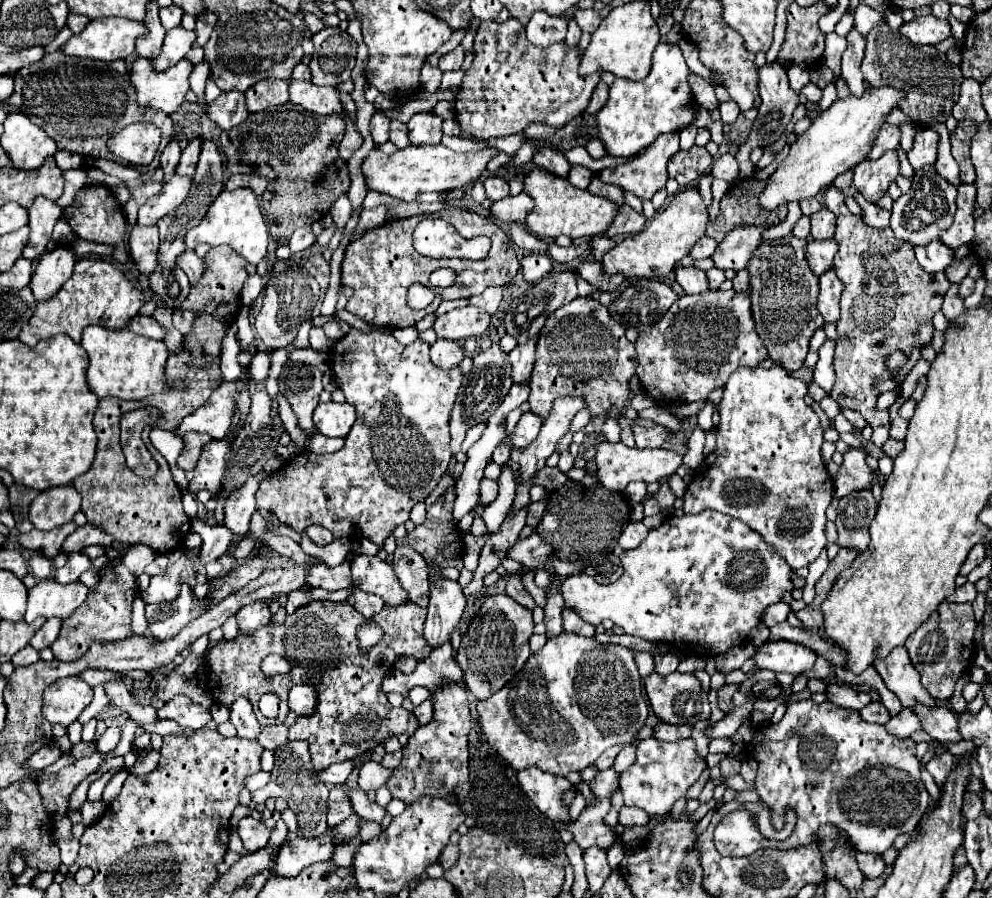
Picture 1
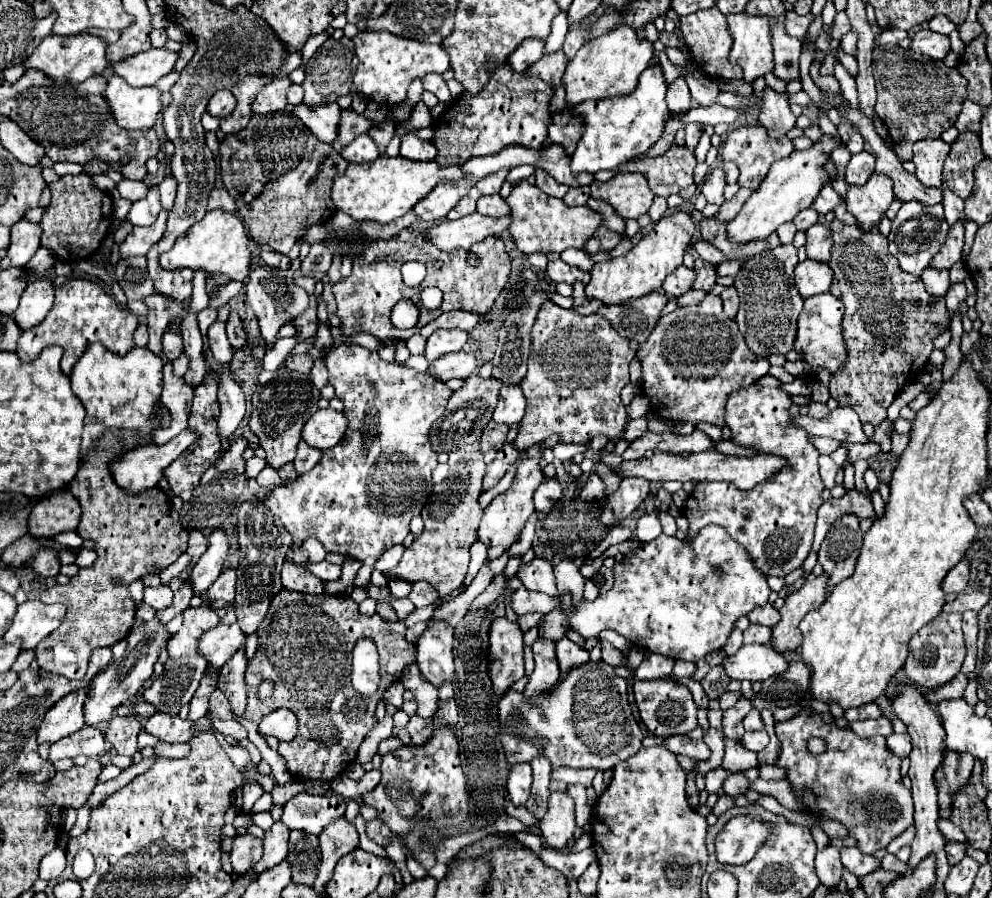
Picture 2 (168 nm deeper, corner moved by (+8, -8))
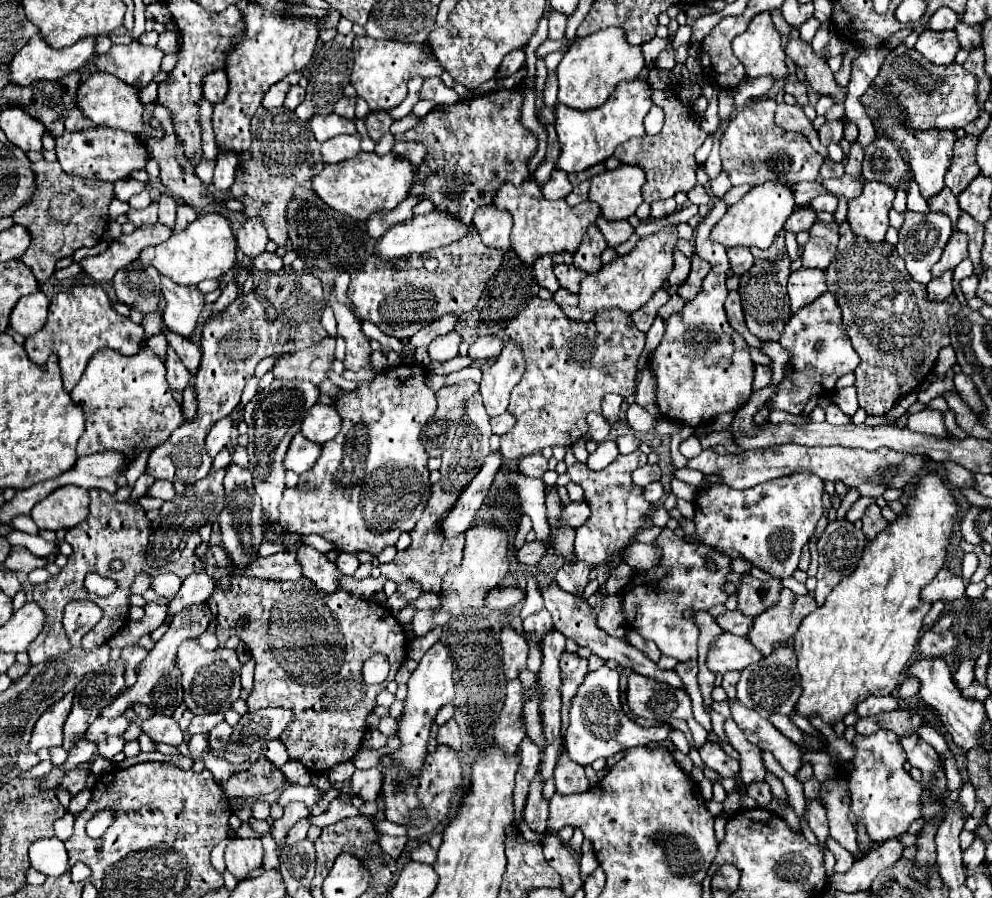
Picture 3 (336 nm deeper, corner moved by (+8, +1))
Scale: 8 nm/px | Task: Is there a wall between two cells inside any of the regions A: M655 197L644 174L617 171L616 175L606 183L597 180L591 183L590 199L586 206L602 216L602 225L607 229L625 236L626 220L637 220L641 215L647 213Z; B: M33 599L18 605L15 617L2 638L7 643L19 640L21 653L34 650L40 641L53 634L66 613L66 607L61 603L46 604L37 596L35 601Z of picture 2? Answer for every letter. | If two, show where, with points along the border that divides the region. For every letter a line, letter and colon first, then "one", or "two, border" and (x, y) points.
A: two, border (590, 198), (600, 198), (625, 220)
B: one

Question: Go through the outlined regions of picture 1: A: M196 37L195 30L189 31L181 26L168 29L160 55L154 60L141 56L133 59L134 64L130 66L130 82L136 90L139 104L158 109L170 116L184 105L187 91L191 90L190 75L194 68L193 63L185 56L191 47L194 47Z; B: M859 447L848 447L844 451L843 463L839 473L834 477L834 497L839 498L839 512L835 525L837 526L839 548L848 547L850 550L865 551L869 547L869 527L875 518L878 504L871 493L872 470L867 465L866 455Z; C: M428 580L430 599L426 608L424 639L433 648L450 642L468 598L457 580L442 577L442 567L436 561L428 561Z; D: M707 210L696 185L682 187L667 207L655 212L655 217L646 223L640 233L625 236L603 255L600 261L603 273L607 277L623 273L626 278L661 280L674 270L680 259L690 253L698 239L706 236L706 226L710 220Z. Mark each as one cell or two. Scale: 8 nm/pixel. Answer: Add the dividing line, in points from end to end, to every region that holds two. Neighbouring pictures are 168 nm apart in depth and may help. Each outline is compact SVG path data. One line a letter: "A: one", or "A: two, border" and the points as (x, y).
A: two, border (184, 58), (162, 70), (157, 70), (153, 67), (154, 60)
B: two, border (869, 490), (855, 490), (839, 498)
C: one
D: one

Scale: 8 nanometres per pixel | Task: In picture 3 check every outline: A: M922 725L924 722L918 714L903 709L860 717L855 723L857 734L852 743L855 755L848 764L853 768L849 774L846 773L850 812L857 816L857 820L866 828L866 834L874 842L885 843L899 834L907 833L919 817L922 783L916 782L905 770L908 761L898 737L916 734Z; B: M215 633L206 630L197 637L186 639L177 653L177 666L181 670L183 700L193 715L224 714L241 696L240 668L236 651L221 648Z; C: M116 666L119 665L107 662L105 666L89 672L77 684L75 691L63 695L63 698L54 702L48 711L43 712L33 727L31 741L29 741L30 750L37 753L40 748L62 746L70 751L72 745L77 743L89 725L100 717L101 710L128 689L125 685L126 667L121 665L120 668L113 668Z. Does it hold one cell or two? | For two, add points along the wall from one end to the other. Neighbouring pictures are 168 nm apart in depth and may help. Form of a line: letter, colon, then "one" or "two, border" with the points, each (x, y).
A: two, border (857, 734), (868, 735), (879, 729), (889, 729), (898, 736)
B: two, border (197, 637), (197, 641), (206, 650), (214, 650), (219, 647)
C: two, border (74, 691), (71, 709), (62, 726), (62, 745)

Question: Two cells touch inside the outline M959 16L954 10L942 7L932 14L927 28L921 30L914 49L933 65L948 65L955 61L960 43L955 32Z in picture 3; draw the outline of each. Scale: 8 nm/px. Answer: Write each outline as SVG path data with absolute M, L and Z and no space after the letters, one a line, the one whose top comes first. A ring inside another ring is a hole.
M942 7L932 14L929 19L927 28L942 32L943 30L954 30L956 24L959 22L959 16L954 10L950 8Z
M923 28L914 49L933 65L948 65L955 61L960 43L955 29L939 32Z

